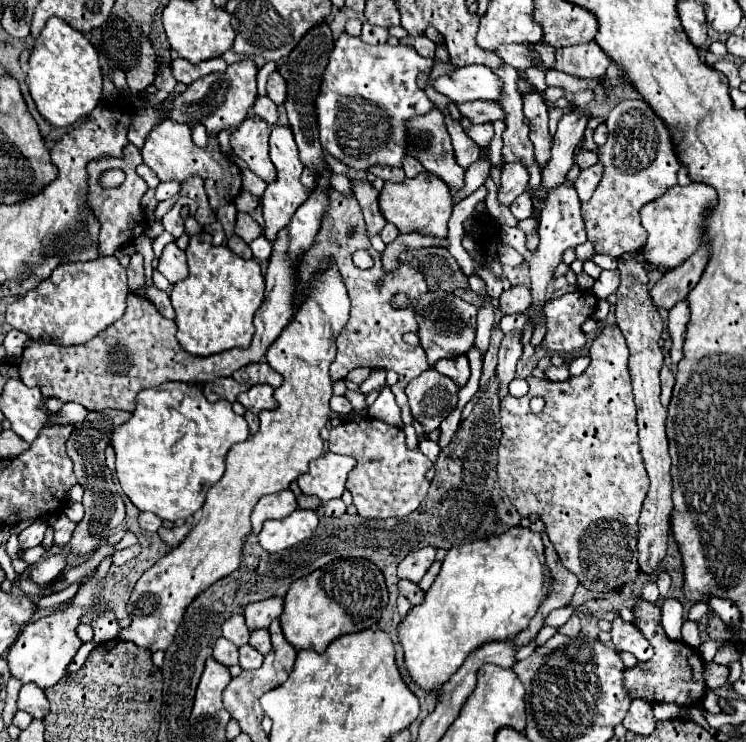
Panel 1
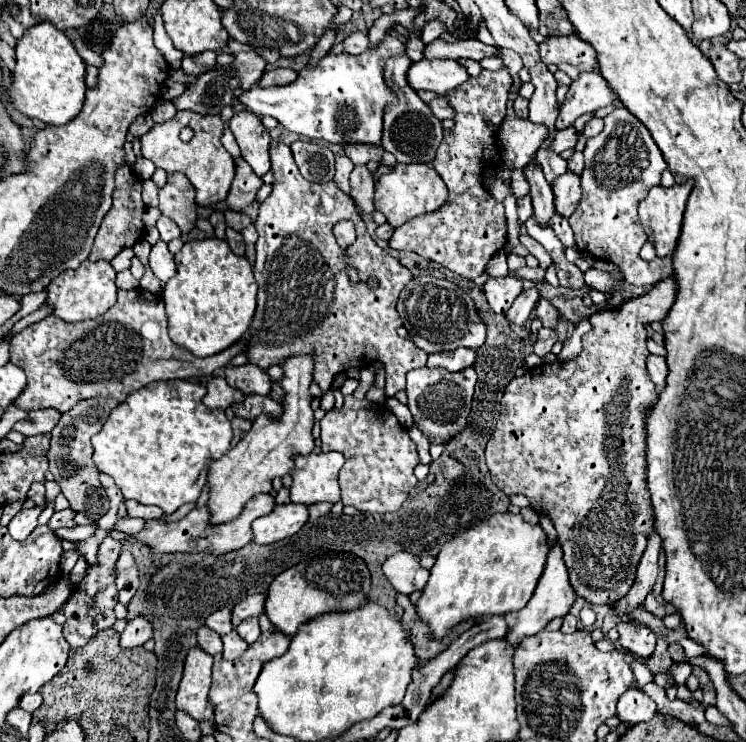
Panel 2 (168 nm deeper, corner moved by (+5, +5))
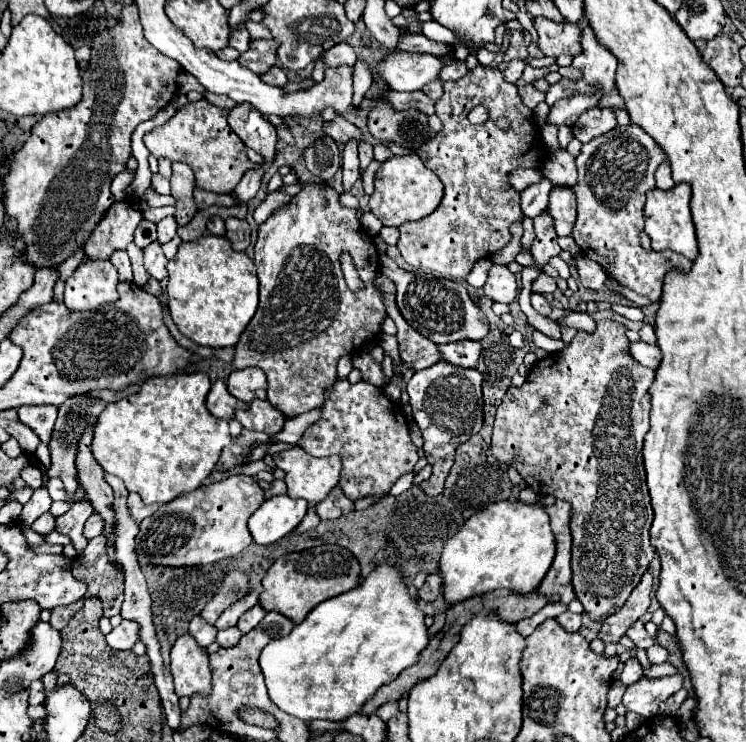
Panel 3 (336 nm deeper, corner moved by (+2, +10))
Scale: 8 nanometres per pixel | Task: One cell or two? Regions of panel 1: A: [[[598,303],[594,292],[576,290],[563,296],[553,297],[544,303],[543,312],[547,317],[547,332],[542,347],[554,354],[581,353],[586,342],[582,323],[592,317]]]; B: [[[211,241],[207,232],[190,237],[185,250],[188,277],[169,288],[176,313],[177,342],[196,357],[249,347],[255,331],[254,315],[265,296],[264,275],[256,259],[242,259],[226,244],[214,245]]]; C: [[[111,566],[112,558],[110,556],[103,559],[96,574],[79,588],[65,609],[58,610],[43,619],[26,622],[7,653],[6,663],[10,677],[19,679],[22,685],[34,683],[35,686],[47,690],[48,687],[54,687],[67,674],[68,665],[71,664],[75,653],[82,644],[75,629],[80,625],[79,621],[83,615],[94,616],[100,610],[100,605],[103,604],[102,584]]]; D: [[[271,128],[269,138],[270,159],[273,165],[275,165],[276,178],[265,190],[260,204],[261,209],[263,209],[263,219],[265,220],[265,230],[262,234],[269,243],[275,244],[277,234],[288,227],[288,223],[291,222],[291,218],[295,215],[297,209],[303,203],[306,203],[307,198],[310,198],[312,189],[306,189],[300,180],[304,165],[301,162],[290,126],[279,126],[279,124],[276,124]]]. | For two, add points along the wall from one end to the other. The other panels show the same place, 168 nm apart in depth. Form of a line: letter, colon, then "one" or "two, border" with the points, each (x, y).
A: one
B: one
C: one
D: one

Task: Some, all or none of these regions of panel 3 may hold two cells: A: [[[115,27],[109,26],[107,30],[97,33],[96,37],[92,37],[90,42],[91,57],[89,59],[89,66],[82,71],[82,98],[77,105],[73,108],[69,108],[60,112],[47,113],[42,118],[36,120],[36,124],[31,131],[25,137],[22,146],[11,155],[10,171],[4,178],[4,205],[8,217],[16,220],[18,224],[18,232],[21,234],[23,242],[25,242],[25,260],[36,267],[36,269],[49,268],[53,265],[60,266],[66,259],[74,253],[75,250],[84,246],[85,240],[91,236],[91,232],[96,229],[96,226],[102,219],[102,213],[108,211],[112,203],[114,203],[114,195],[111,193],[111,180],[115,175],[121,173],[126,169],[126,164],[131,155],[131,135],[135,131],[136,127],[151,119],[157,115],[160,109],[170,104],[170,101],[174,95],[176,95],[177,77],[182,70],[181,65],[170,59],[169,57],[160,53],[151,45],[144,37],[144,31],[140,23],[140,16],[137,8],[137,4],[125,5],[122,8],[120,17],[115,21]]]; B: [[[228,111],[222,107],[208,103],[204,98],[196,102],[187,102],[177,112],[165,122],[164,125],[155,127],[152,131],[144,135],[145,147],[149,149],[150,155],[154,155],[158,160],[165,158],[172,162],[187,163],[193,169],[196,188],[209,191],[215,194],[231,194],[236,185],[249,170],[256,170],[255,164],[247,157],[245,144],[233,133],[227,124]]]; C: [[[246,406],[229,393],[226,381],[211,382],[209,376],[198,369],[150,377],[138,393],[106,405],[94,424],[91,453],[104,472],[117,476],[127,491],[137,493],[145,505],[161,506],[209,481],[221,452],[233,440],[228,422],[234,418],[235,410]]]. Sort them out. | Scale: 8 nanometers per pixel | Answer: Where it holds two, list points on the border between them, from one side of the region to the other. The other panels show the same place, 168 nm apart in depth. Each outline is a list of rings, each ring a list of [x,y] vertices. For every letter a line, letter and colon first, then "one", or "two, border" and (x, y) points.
A: one
B: one
C: two, border (212, 382), (206, 394), (205, 406), (214, 415), (227, 422)

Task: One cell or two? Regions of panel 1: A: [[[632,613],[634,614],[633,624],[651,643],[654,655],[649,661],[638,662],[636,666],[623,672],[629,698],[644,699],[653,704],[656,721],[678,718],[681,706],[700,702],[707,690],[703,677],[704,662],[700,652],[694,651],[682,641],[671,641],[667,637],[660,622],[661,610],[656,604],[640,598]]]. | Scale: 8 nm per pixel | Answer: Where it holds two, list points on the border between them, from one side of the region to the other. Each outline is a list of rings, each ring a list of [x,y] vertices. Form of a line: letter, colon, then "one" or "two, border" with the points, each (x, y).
A: two, border (653, 704), (668, 702), (680, 706)

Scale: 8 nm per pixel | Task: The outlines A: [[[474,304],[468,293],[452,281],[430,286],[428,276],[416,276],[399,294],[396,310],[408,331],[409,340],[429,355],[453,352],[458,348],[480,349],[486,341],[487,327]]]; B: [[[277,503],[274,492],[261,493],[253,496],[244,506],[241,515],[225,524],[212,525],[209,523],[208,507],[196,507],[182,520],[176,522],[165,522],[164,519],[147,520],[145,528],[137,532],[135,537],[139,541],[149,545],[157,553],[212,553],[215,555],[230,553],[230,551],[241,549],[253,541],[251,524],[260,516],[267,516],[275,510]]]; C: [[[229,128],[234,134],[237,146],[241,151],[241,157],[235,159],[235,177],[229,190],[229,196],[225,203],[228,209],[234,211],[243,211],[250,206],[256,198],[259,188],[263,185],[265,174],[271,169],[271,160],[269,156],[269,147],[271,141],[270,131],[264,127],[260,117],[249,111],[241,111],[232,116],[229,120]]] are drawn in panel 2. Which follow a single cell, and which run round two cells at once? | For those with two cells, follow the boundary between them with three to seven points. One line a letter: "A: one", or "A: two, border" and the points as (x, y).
A: one
B: one
C: two, border (241, 156), (251, 169), (261, 177)

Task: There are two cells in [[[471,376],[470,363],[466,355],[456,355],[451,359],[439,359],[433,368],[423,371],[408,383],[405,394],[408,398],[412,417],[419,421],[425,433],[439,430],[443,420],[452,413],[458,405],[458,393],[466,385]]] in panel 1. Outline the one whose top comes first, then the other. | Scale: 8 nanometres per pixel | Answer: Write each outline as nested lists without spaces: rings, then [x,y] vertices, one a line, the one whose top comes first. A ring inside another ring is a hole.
[[[456,355],[451,359],[439,359],[433,364],[438,373],[450,377],[457,385],[464,386],[471,376],[470,363],[466,355]]]
[[[433,368],[408,383],[405,394],[412,417],[423,425],[425,433],[439,430],[443,420],[457,408],[461,388],[453,379]]]

